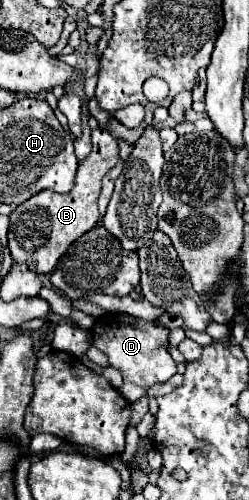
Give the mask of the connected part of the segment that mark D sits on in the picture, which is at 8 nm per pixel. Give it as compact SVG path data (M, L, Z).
M106 313L98 317L92 327L92 345L108 355L110 365L122 373L124 381L148 389L156 383L166 383L176 375L176 361L168 353L168 333L170 329L160 321L144 321L124 313Z

